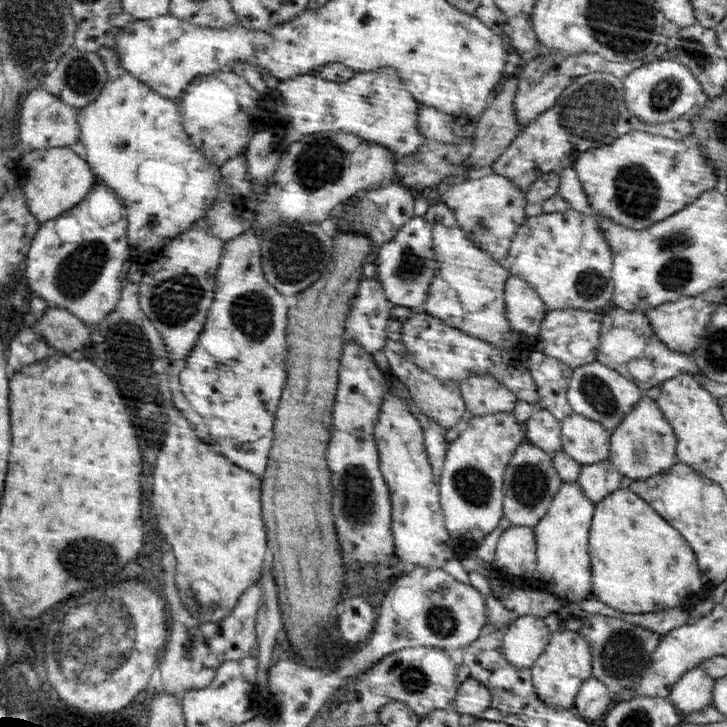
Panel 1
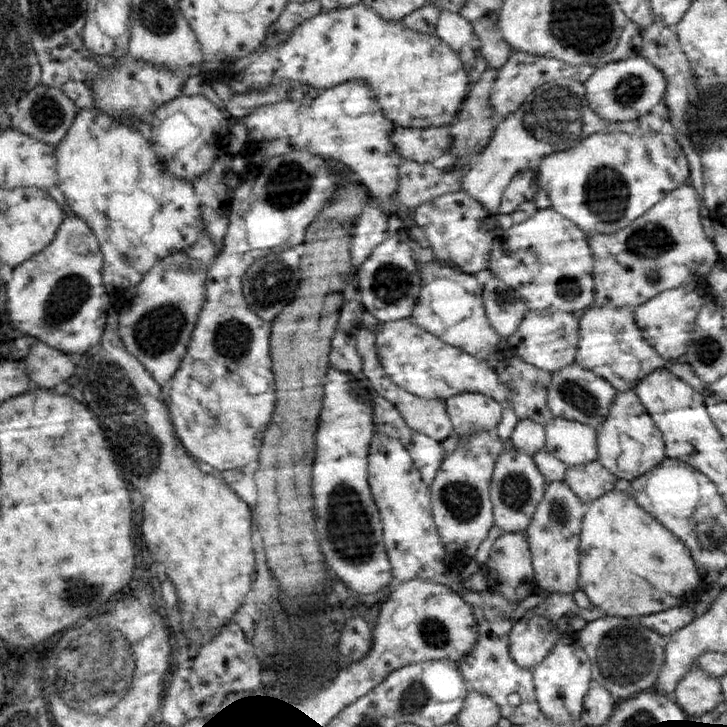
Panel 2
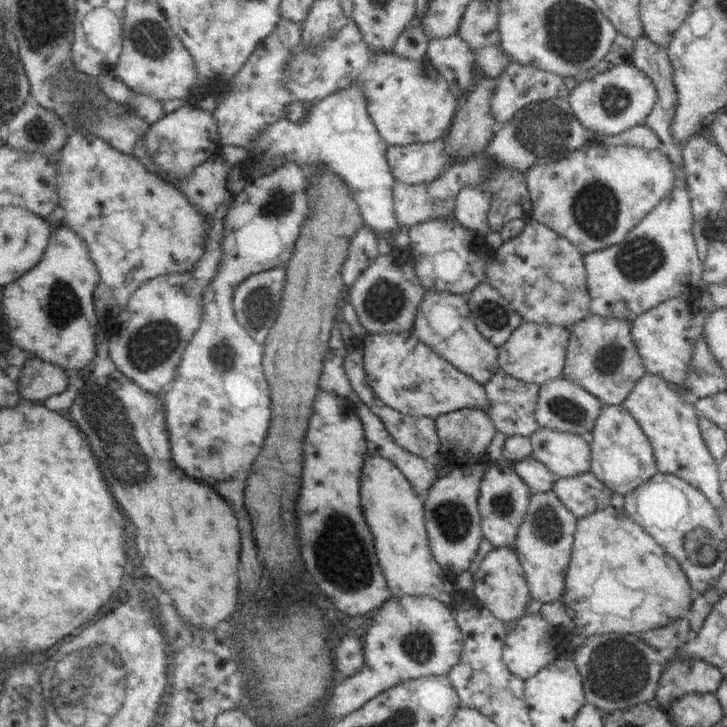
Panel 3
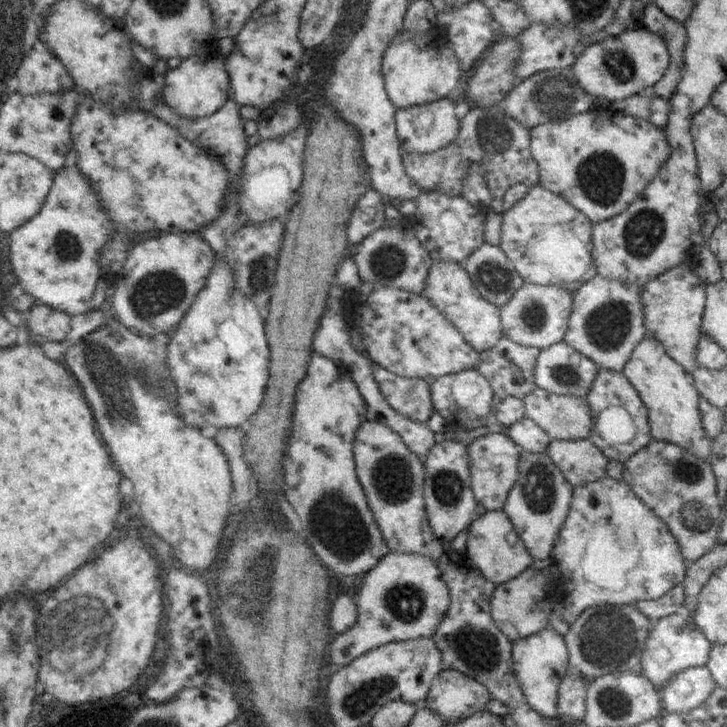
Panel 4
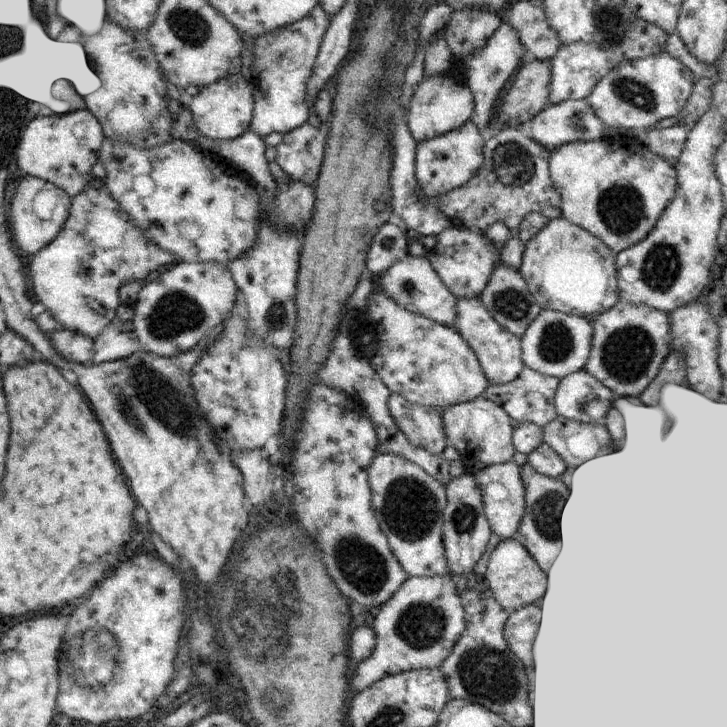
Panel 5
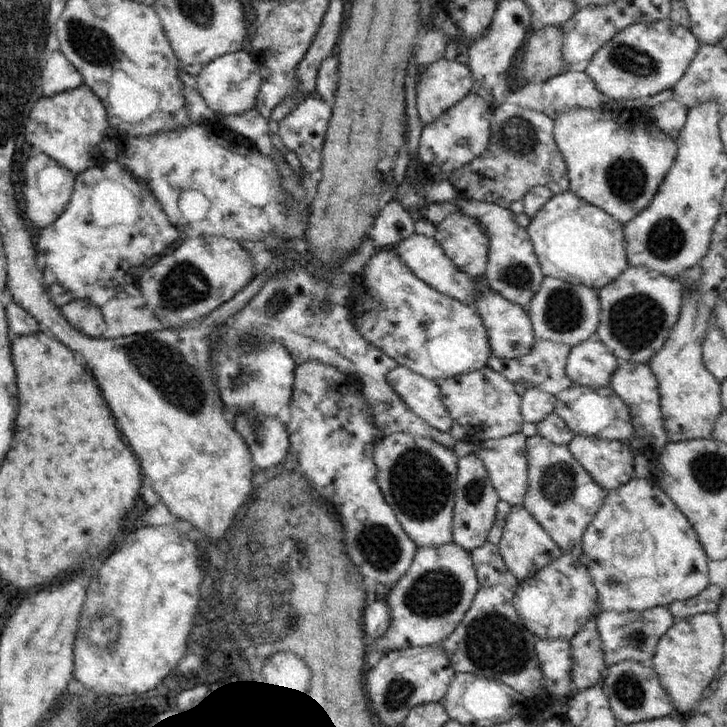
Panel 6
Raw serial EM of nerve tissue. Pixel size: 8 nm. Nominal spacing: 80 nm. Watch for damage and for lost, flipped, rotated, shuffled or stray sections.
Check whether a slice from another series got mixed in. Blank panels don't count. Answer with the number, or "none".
none

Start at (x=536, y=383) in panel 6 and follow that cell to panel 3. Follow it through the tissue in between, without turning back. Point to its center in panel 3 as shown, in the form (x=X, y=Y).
(x=512, y=404)

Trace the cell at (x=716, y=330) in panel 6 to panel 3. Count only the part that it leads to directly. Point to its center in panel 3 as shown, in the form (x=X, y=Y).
(x=665, y=337)

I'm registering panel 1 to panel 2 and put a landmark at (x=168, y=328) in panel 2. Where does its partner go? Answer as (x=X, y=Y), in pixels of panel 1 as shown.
(x=191, y=297)

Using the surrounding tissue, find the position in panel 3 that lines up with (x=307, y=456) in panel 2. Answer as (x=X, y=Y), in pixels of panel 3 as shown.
(x=297, y=473)

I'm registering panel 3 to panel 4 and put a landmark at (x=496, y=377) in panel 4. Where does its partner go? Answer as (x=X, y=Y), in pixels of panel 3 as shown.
(x=498, y=413)

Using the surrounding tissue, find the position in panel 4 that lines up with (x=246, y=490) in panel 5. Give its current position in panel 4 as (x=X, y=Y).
(x=230, y=462)

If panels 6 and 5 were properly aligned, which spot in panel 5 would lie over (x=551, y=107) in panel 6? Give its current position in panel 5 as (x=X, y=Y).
(x=548, y=135)

